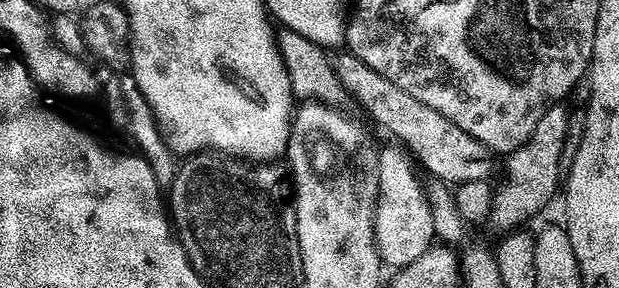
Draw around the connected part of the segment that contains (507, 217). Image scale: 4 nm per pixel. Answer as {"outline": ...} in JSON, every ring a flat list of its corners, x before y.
{"outline":[[561,104,550,105,533,129,533,134,506,157,509,159,505,162,505,179,496,184,487,215,488,221,493,221,501,232,524,227,556,195,553,194,556,190,558,193,559,179,563,174,561,153,565,150,565,137,569,134,569,118,563,107]]}

